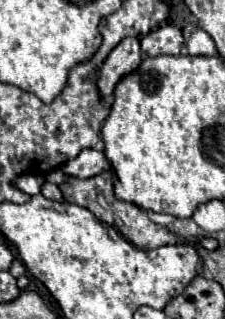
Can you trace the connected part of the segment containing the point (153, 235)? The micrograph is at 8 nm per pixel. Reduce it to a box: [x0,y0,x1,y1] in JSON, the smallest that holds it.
[61,172,183,250]

